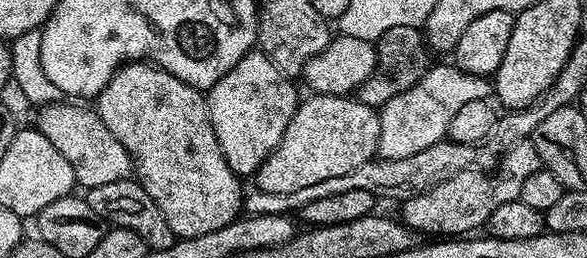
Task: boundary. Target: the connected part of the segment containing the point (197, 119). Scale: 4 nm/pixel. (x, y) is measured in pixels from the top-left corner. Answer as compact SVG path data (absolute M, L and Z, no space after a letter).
M126 62L96 97L95 111L107 130L123 142L136 179L140 180L143 190L155 198L155 206L163 210L163 218L167 218L167 226L171 226L174 237L190 240L199 234L211 234L211 230L223 230L223 226L242 215L242 181L227 166L219 150L206 97L198 89L187 86L187 82L179 82L175 74L167 74L167 70L156 64Z

